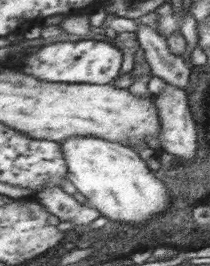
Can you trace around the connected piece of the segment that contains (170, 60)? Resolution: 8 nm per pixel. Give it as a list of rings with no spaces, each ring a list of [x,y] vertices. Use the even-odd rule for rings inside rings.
[[[138,22],[137,37],[139,45],[146,51],[143,59],[152,69],[152,74],[185,91],[192,69],[181,56],[170,53],[167,36],[151,25]]]

